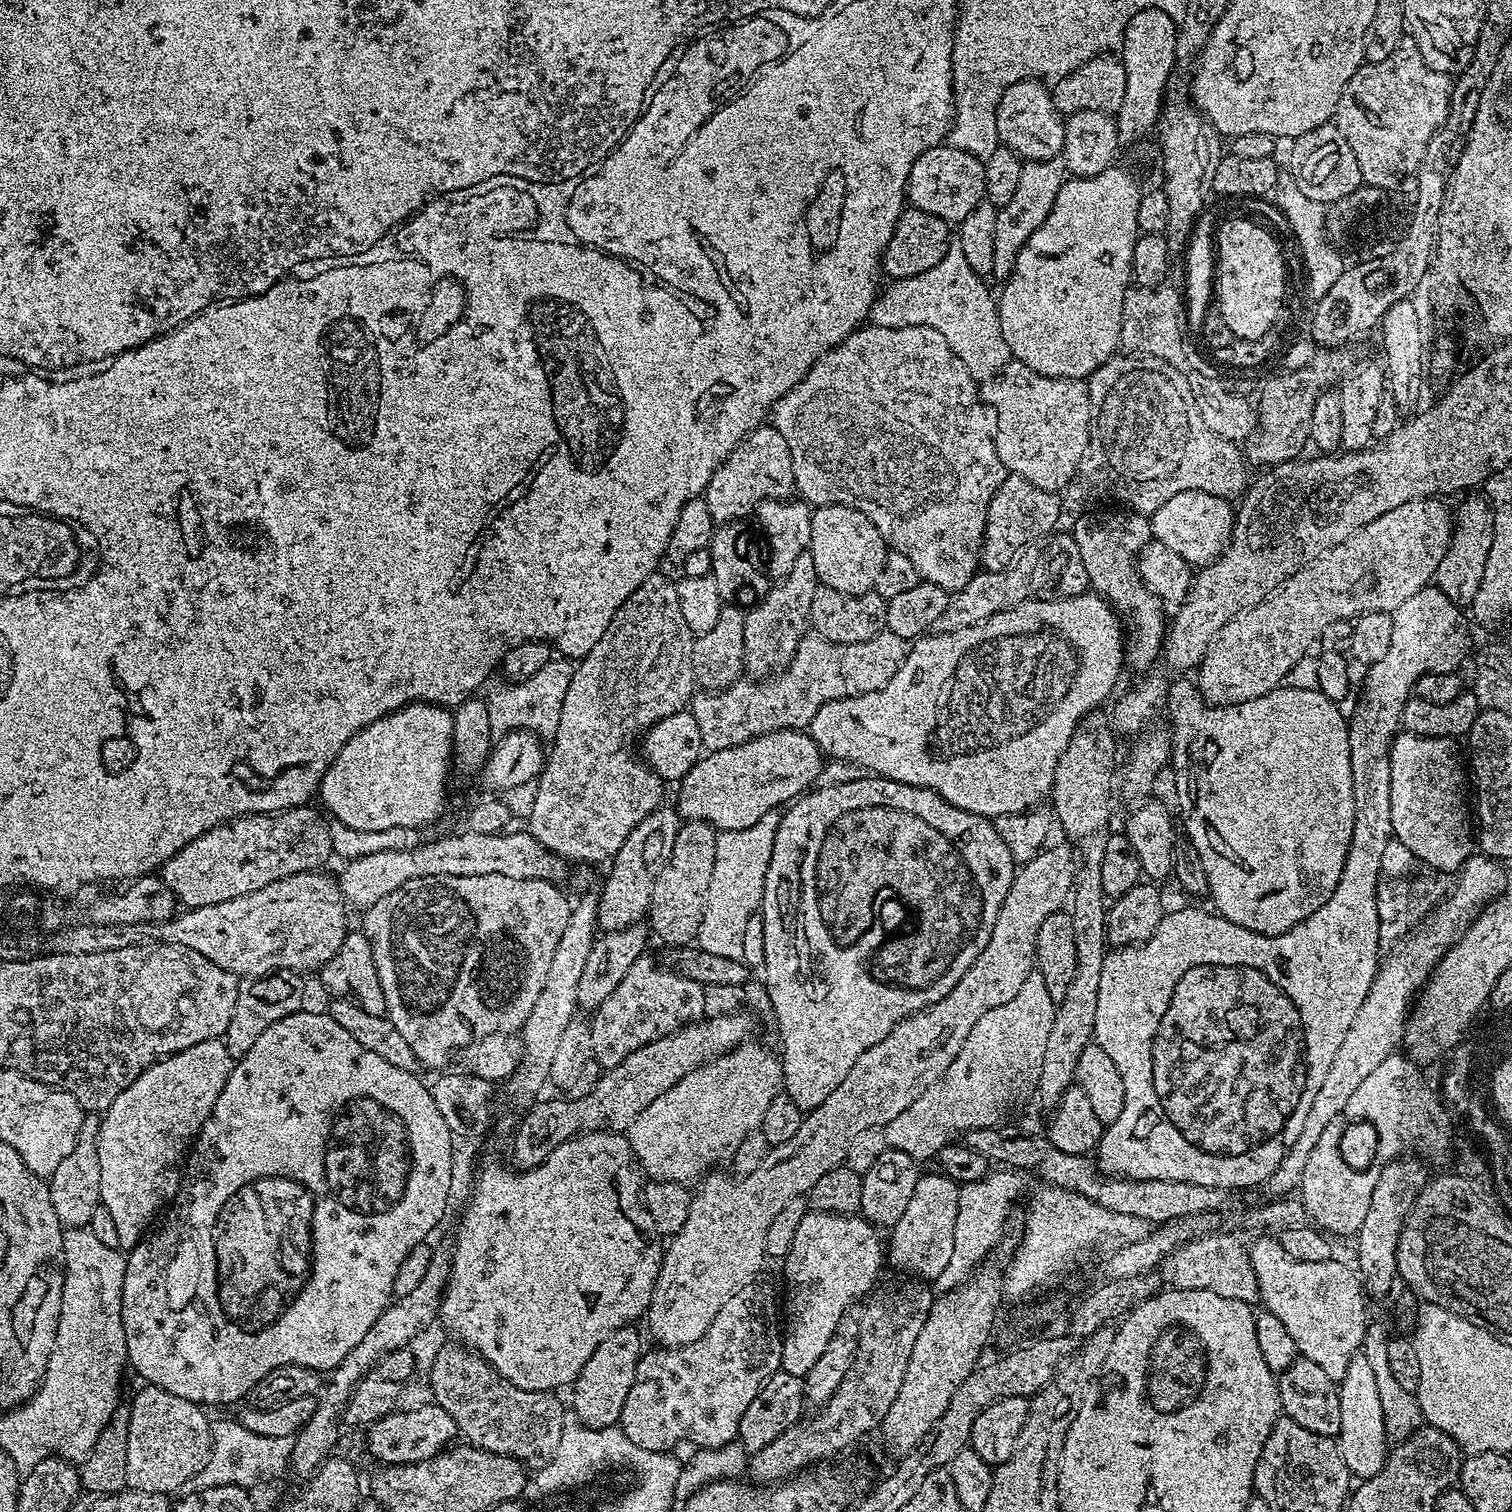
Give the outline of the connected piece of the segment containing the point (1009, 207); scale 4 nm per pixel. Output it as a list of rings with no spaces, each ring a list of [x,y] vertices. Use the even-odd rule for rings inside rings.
[[[1063,159],[1030,160],[1022,170],[1022,179],[1010,202],[998,209],[998,222],[994,222],[994,270],[992,276],[997,281],[1007,280],[1014,270],[1014,262],[1018,262],[1018,254],[1022,254],[1022,246],[1046,222],[1046,214],[1054,210],[1054,198],[1058,198],[1058,190],[1062,190],[1066,179]]]

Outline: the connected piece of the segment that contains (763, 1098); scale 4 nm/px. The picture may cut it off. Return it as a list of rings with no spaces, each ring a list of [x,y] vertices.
[[[745,1042],[702,1066],[690,1070],[666,1094],[654,1098],[638,1118],[628,1127],[626,1133],[630,1146],[636,1155],[636,1163],[651,1179],[678,1182],[692,1186],[713,1171],[715,1160],[731,1161],[734,1150],[742,1146],[742,1138],[748,1132],[759,1129],[762,1118],[774,1098],[781,1095],[784,1086],[784,1071],[775,1051],[767,1052],[760,1044]]]

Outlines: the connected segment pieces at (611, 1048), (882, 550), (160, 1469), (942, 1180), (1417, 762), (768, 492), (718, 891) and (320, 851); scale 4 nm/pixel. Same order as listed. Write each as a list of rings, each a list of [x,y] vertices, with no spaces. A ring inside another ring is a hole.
[[[648,954],[640,956],[638,962],[634,962],[634,966],[626,970],[626,978],[618,982],[618,990],[614,990],[614,994],[610,994],[610,998],[606,998],[606,1002],[602,1002],[602,1006],[595,1009],[593,1016],[596,1017],[591,1017],[592,1058],[600,1063],[601,1069],[607,1070],[618,1066],[626,1057],[634,1054],[634,1050],[685,1028],[705,1015],[704,985],[680,975],[675,970],[659,968],[650,956]]]
[[[826,504],[817,507],[812,512],[808,551],[814,558],[814,570],[818,574],[821,584],[830,586],[830,590],[842,590],[842,594],[866,594],[875,589],[890,549],[885,544],[878,526],[874,526],[874,522],[870,522],[870,518],[866,518],[866,514],[862,514],[850,506]]]
[[[144,1386],[130,1401],[126,1478],[128,1488],[137,1492],[179,1493],[212,1453],[212,1424],[201,1405],[161,1388]]]
[[[926,1172],[920,1176],[905,1213],[889,1233],[886,1260],[890,1268],[892,1266],[900,1271],[897,1273],[924,1282],[935,1282],[938,1275],[946,1270],[954,1254],[954,1228],[957,1226],[960,1189],[955,1180],[938,1172]]]
[[[1401,731],[1397,735],[1396,741],[1392,744],[1390,750],[1390,818],[1392,819],[1392,834],[1403,845],[1410,848],[1411,854],[1421,864],[1429,864],[1432,868],[1437,868],[1440,872],[1452,872],[1451,874],[1459,873],[1460,869],[1464,867],[1464,863],[1468,861],[1468,857],[1473,855],[1474,852],[1474,828],[1470,823],[1468,825],[1468,818],[1470,822],[1470,808],[1464,805],[1464,788],[1466,792],[1466,768],[1462,763],[1462,756],[1456,753],[1457,745],[1453,741],[1446,738],[1426,738],[1425,736],[1416,736],[1412,732]]]
[[[761,426],[747,432],[734,450],[718,466],[714,478],[706,486],[703,500],[710,506],[713,525],[743,521],[752,516],[756,507],[767,500],[786,500],[796,492],[794,462],[786,438],[774,426]]]
[[[767,812],[754,822],[754,826],[746,826],[746,830],[730,830],[720,832],[717,838],[717,849],[714,857],[714,872],[710,876],[709,892],[705,896],[705,913],[702,914],[701,929],[698,930],[695,943],[710,954],[718,954],[722,958],[742,960],[742,937],[746,934],[746,922],[761,911],[764,902],[764,883],[766,870],[770,866],[770,854],[774,854],[774,834],[778,834],[781,813]]]
[[[312,806],[238,816],[182,846],[162,865],[162,879],[185,909],[214,906],[262,890],[262,886],[287,876],[323,869],[323,864],[334,856],[328,827],[329,821],[323,820]]]

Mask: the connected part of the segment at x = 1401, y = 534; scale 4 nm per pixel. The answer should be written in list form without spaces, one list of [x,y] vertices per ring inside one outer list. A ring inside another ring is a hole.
[[[1440,498],[1412,500],[1398,506],[1398,510],[1382,514],[1382,518],[1374,518],[1374,522],[1362,526],[1354,535],[1346,538],[1346,542],[1322,553],[1314,563],[1295,572],[1276,589],[1271,598],[1261,602],[1257,608],[1248,608],[1226,622],[1195,669],[1194,683],[1200,695],[1212,706],[1241,704],[1262,698],[1262,694],[1281,687],[1286,674],[1290,674],[1290,666],[1309,655],[1311,648],[1308,647],[1319,641],[1322,629],[1329,622],[1352,620],[1367,612],[1393,613],[1398,606],[1402,606],[1402,602],[1406,602],[1406,598],[1429,587],[1452,537],[1454,516],[1444,504],[1447,503]]]

